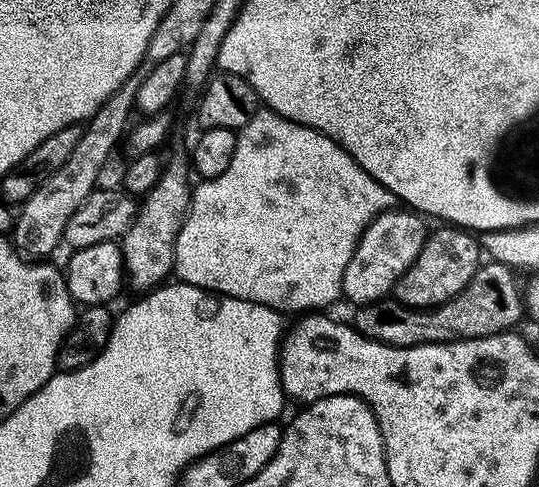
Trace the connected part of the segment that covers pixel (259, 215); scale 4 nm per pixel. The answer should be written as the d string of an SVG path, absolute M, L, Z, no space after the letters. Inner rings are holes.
M263 108L251 117L249 124L245 124L242 130L238 131L237 148L233 152L233 160L229 168L225 168L221 176L200 181L194 187L191 195L191 208L187 211L187 218L183 221L183 227L179 229L177 236L173 274L180 282L188 282L191 286L209 290L225 298L240 298L256 302L262 306L268 306L270 310L319 312L324 308L331 308L327 306L343 298L345 268L357 248L359 238L378 214L384 214L386 210L392 209L396 202L395 194L389 192L389 188L385 188L377 180L373 180L373 176L369 176L369 172L365 172L365 168L361 168L361 164L353 160L351 153L337 145L328 134L322 134L319 130L291 122L288 118L282 118L280 114L274 114L272 110Z

